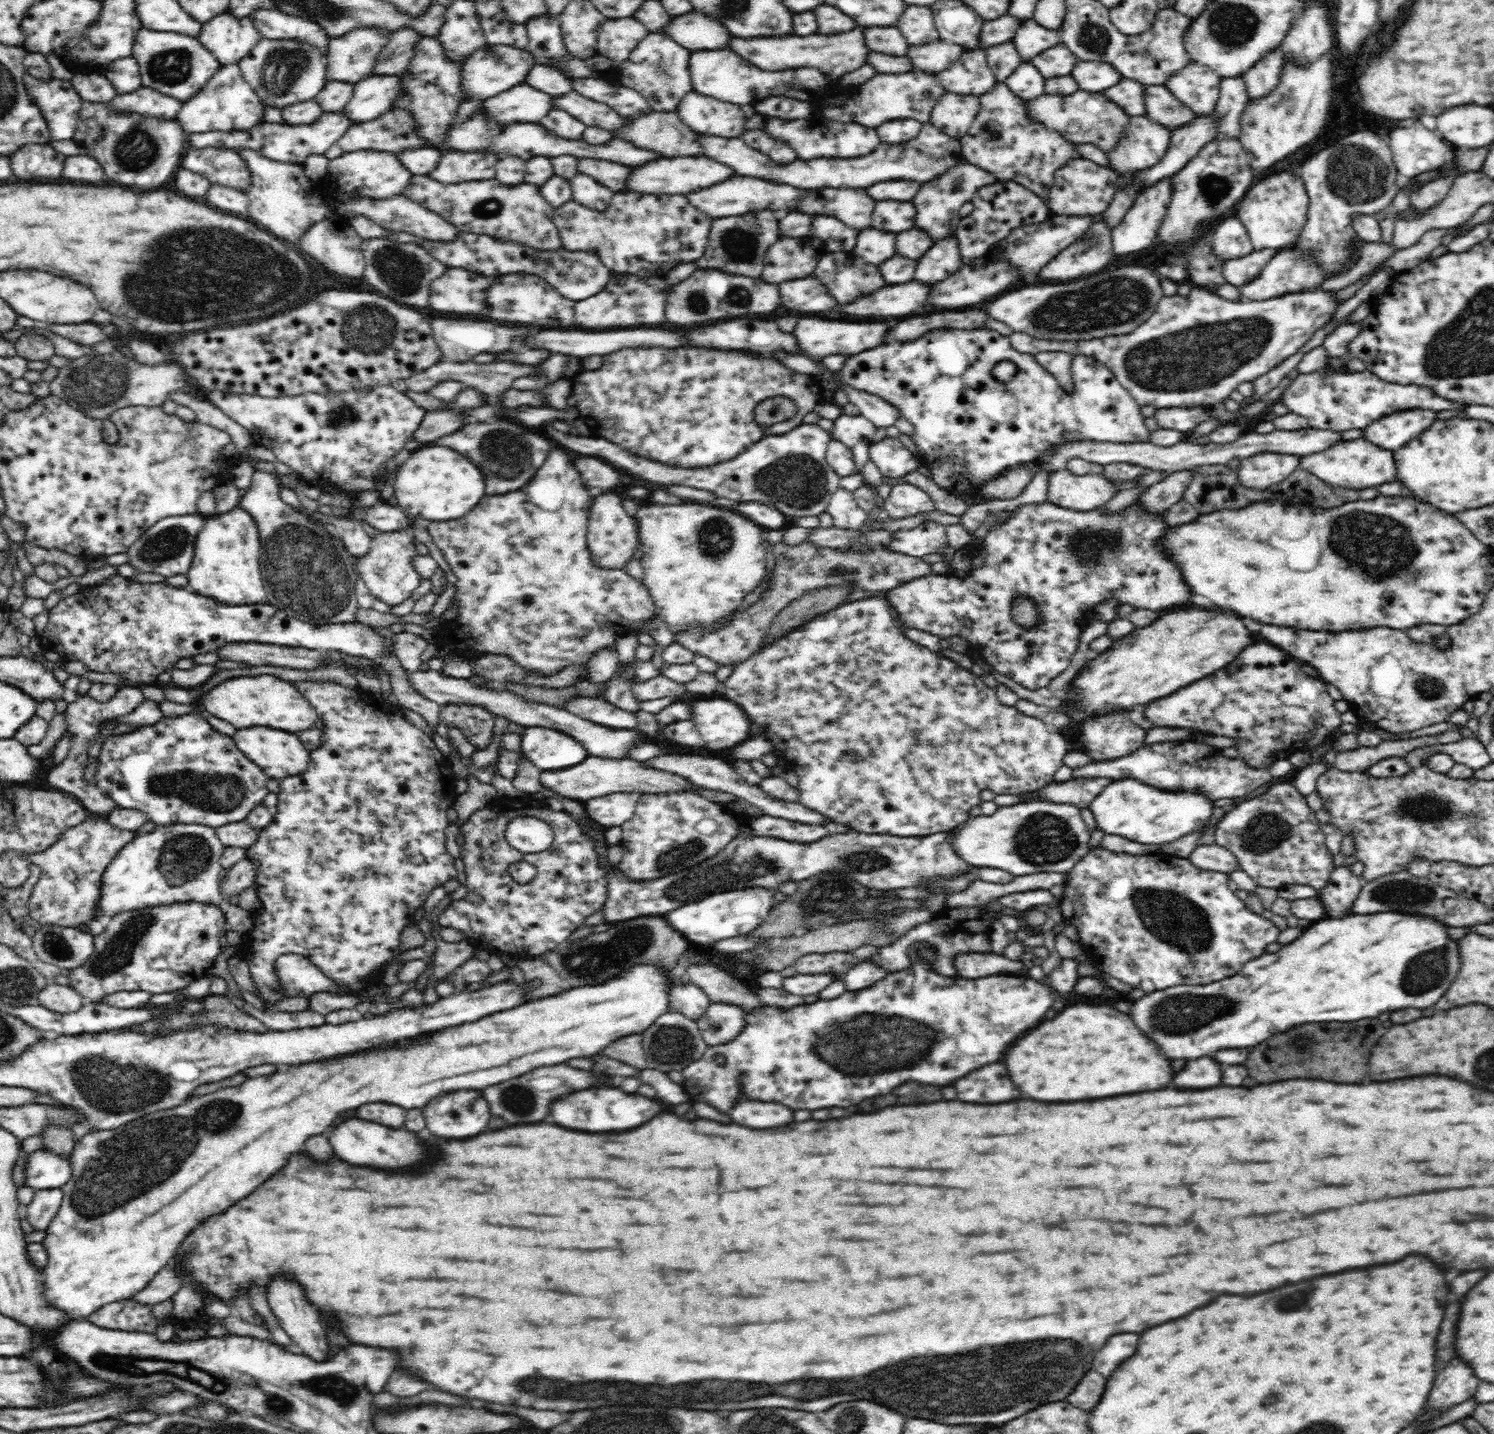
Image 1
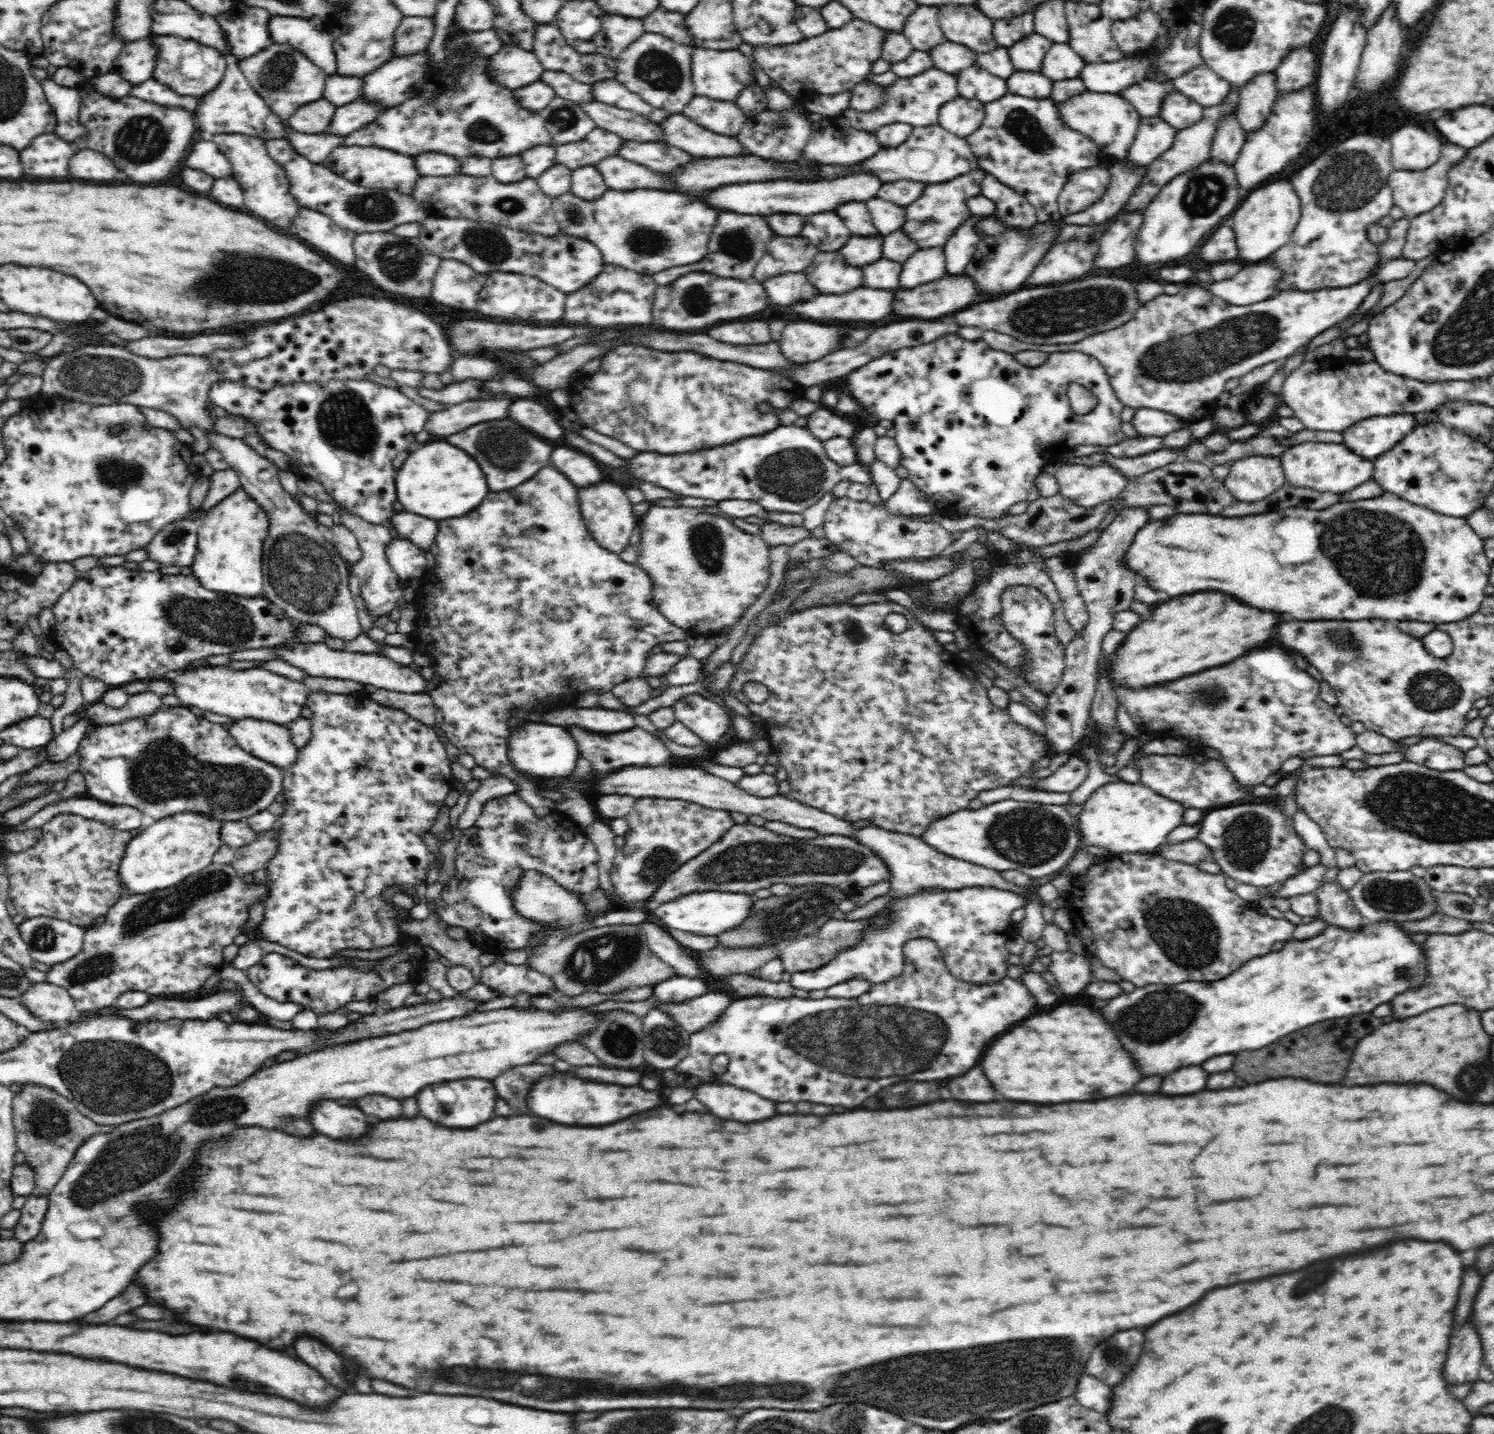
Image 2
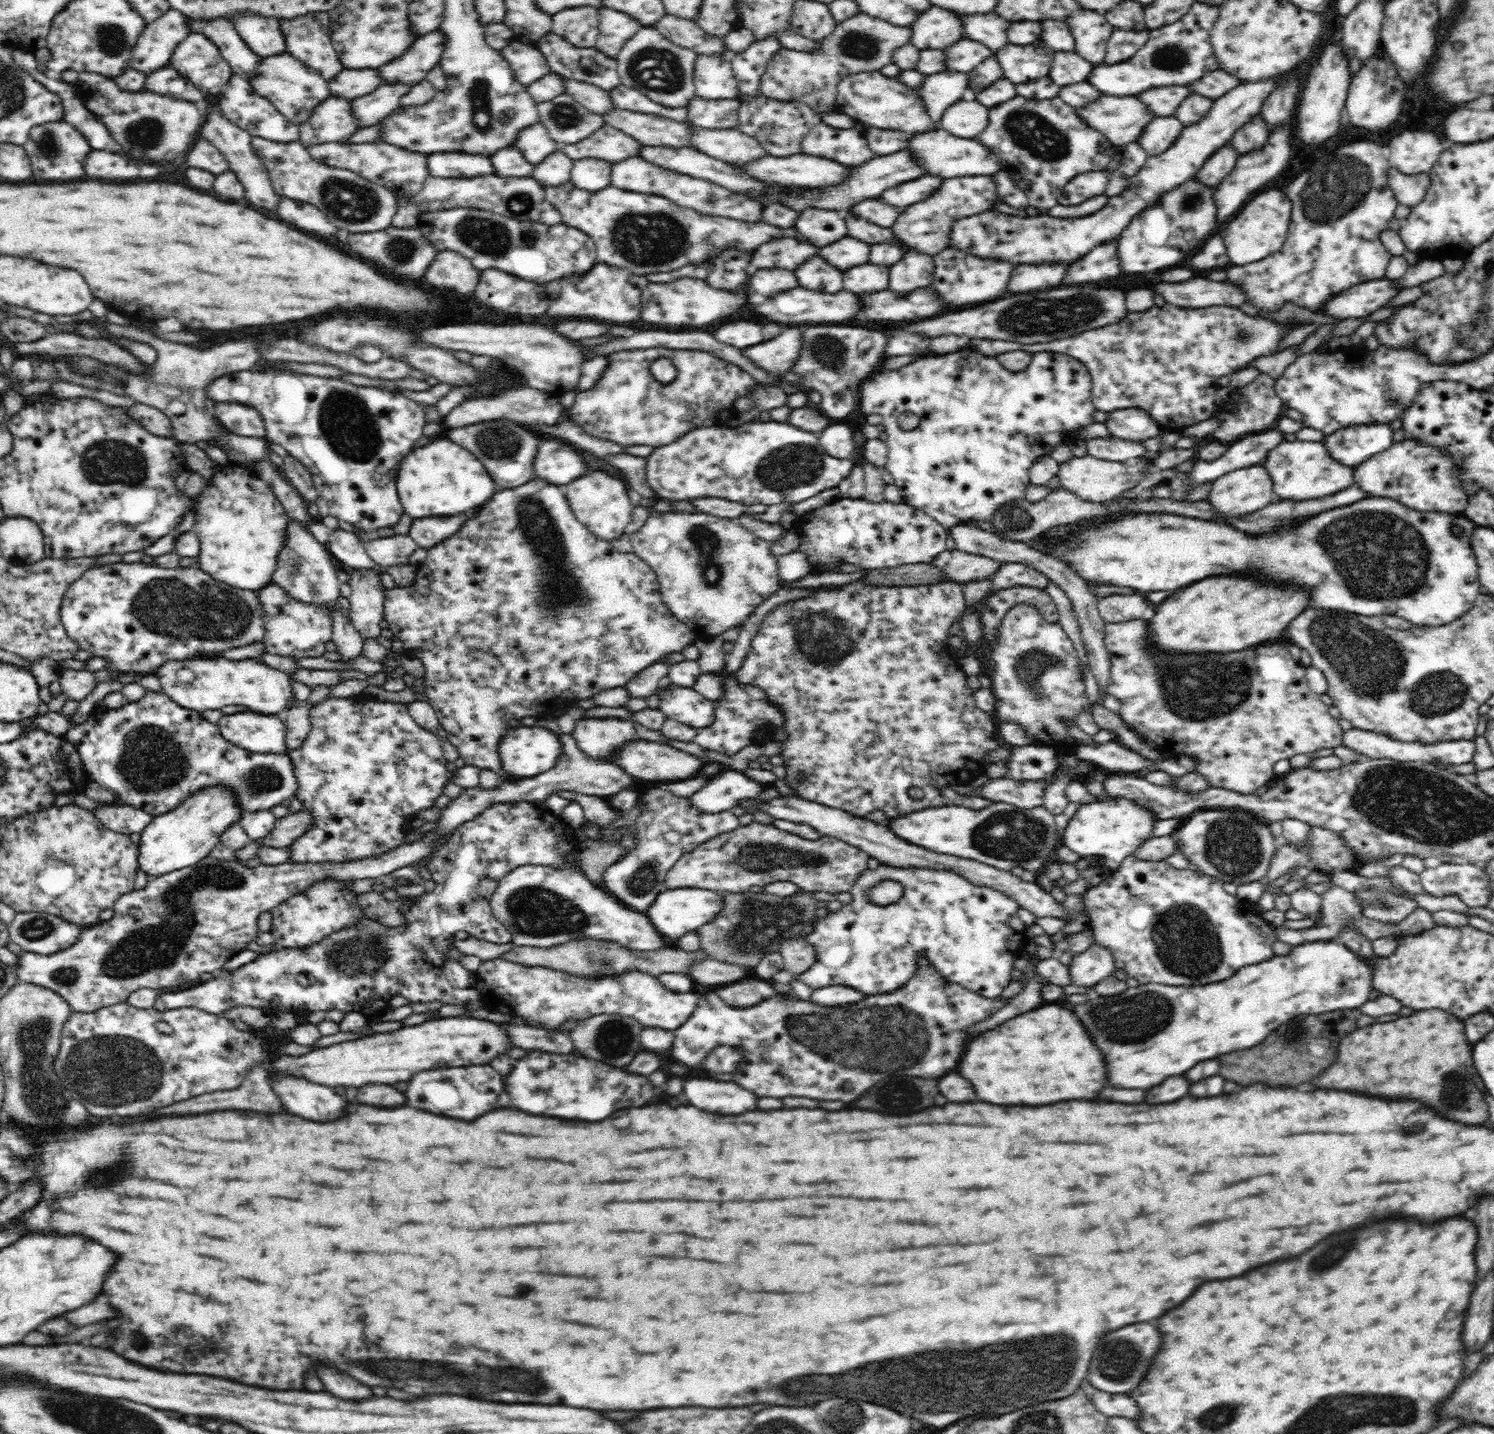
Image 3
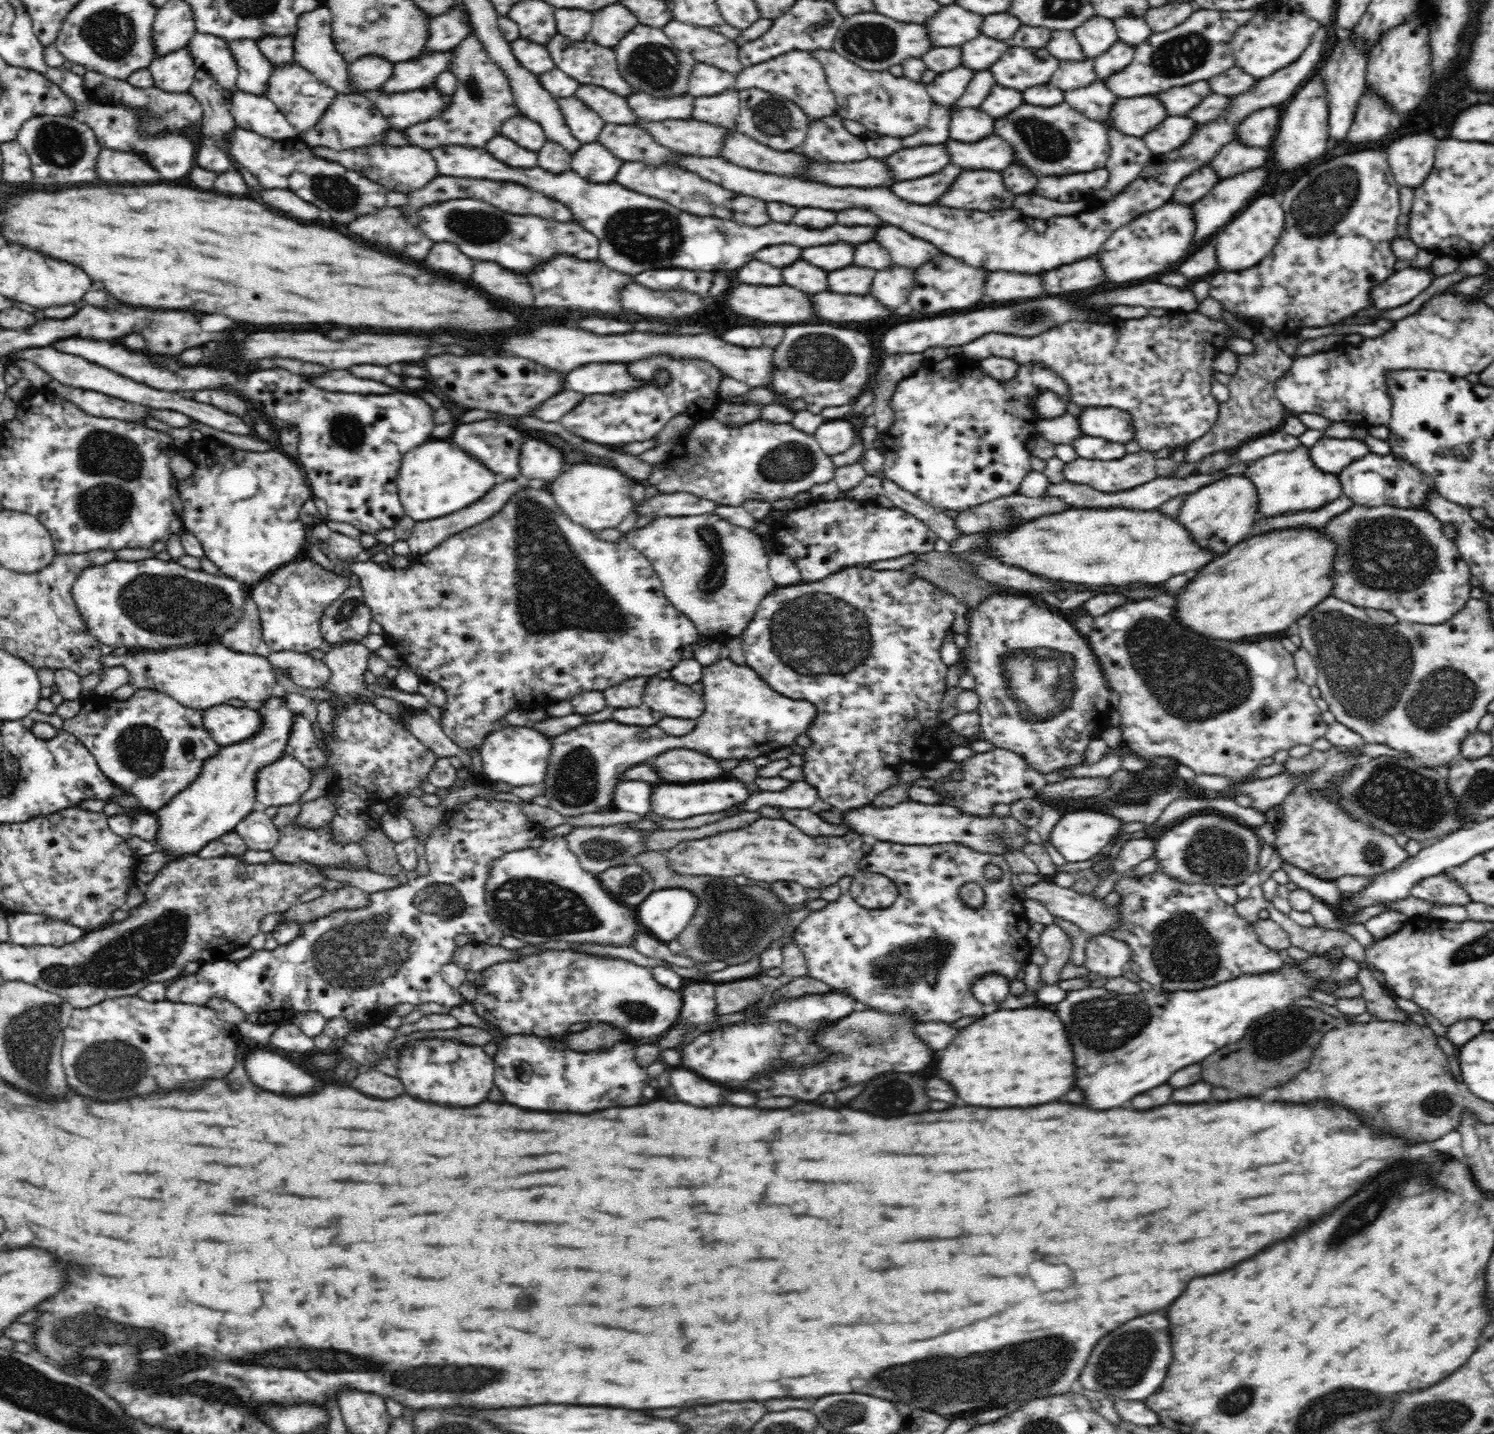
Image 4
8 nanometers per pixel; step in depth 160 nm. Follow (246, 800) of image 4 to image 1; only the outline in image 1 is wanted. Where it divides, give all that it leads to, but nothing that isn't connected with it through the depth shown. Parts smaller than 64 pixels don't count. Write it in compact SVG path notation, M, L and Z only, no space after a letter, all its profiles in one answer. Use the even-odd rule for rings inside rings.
M193 824L158 825L149 833L137 834L108 864L102 874L100 898L95 910L98 921L103 917L116 918L118 914L144 910L152 907L172 906L186 902L199 904L222 904L220 896L220 876L224 870L221 862L225 846L220 842L215 829L211 826Z

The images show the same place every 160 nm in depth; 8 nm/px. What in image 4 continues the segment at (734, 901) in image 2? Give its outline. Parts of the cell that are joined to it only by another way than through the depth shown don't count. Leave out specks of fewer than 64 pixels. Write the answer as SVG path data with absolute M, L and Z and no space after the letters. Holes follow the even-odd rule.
M674 887L656 889L647 896L644 903L633 909L638 914L640 924L650 930L650 936L667 944L678 939L678 936L684 932L686 926L692 922L698 907L700 907L700 900L691 890Z

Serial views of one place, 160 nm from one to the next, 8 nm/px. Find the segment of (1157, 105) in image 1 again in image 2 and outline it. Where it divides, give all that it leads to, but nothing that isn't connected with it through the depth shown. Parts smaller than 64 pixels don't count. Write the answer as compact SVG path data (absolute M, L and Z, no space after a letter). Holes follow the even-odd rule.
M1176 90L1164 96L1158 112L1158 116L1177 131L1194 126L1202 115L1202 105Z

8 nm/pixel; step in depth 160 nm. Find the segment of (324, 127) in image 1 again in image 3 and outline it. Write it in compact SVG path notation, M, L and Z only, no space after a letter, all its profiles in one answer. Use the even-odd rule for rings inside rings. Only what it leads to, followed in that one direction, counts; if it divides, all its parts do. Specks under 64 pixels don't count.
M383 84L374 92L350 101L350 113L360 128L378 125L401 106L401 98L410 89L410 86L404 84Z

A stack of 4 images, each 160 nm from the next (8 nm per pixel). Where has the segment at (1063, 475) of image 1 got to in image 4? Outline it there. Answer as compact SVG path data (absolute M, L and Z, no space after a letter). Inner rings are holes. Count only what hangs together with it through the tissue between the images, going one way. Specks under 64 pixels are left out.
M1142 450L1138 454L1127 454L1120 460L1089 460L1078 457L1073 462L1068 462L1064 466L1064 478L1071 484L1084 484L1090 486L1098 492L1106 492L1112 494L1118 492L1126 492L1132 490L1136 486L1146 484L1146 482L1154 480L1157 476L1155 454L1152 451Z

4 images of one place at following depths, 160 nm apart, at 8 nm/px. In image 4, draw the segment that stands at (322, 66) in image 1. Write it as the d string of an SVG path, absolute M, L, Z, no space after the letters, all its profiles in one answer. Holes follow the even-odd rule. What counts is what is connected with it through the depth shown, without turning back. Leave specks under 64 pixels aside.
M296 62L278 64L278 66L274 64L270 79L264 88L264 96L278 107L289 123L298 130L298 134L316 126L316 123L323 117L324 110L332 104L336 95L336 91L332 87L328 88L326 84L318 82L308 69ZM304 86L306 86L306 90L304 90Z

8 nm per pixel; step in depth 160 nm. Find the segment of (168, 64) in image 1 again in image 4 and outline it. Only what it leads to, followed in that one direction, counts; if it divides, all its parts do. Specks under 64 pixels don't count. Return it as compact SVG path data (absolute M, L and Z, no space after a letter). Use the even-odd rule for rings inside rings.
M196 32L190 38L186 49L190 51L190 57L194 59L197 69L206 71L223 89L235 88L238 65L223 38Z

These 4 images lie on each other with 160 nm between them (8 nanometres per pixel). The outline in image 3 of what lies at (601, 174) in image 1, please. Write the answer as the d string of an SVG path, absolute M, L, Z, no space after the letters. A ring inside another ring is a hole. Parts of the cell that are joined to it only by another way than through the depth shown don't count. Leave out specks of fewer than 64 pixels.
M640 156L625 158L624 160L610 164L610 184L616 188L640 192L646 194L660 194L675 202L678 206L685 206L702 212L702 214L716 214L724 218L734 218L734 220L744 220L744 222L758 222L762 216L762 206L754 200L748 200L744 196L738 196L722 186L710 184L708 180L700 178L690 178L684 174L674 174L670 170L664 170L660 166L654 166L650 162L644 162Z

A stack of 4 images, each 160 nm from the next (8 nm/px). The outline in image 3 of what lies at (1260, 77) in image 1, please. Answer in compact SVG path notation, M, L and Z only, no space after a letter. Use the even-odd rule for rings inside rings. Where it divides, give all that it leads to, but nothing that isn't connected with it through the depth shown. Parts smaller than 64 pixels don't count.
M1258 112L1236 130L1231 143L1239 155L1246 154L1250 150L1258 150L1260 146L1264 146L1268 140L1268 134L1270 134L1269 126L1261 112Z

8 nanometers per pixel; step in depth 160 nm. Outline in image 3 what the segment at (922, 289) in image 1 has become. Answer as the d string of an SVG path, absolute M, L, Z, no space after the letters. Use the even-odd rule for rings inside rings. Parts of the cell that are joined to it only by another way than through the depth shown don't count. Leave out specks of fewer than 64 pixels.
M794 288L788 292L780 292L768 300L764 300L762 304L754 304L754 310L774 322L782 322L792 326L792 322L796 326L802 326L802 322L808 324L836 324L836 322L844 322L844 320L852 320L860 314L860 296L854 292L836 292L836 294L824 294L824 292L812 292L806 288Z

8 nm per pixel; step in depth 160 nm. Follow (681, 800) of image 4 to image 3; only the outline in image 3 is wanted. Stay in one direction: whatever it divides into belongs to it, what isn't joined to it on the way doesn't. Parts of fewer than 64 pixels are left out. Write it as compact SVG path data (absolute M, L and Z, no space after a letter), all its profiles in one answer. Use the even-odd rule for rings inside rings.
M720 772L716 778L708 779L706 786L695 792L689 800L702 812L724 812L728 808L736 807L740 800L756 799L760 792L766 788L744 773Z

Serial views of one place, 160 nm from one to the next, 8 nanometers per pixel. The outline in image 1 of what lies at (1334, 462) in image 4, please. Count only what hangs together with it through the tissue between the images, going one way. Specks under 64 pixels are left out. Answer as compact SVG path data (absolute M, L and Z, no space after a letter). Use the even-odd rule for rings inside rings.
M1403 410L1382 418L1366 427L1364 438L1392 452L1400 450L1408 442L1424 434L1428 427L1434 426L1440 410Z

